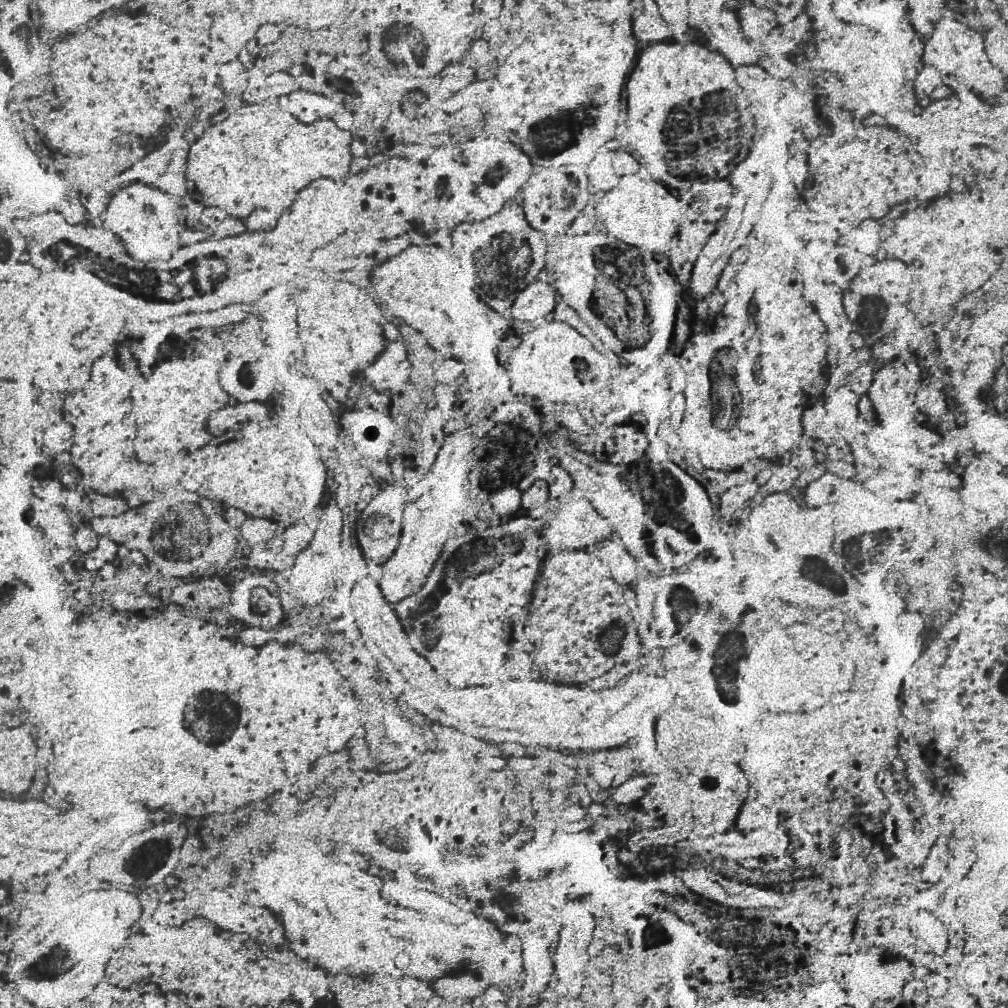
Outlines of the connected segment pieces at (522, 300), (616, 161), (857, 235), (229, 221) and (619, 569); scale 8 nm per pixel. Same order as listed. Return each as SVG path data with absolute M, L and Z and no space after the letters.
M534 280L518 296L510 308L510 316L518 322L536 322L552 314L556 306L556 290L548 282Z
M602 150L588 166L588 178L596 192L608 192L618 184L622 176L636 174L638 170L640 170L640 164L630 152Z
M874 220L862 222L848 234L848 246L858 250L862 256L874 256L882 244L880 240L880 226Z
M228 216L224 222L220 222L220 226L214 230L214 236L216 238L230 238L230 236L238 236L238 234L242 234L242 232L246 232L246 224L242 222L242 220L238 220L238 218L232 218L232 216Z
M612 538L612 540L600 540L594 548L594 556L598 560L602 560L608 568L612 578L620 584L620 586L628 586L636 580L636 562L634 558L624 550L624 546L620 544L620 540Z

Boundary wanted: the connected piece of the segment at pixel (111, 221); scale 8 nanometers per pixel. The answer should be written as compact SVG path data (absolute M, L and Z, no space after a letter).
M132 184L116 192L104 212L106 228L120 238L126 254L138 262L162 260L168 262L172 252L178 248L180 236L180 202L172 200L160 190L148 188L144 184Z

